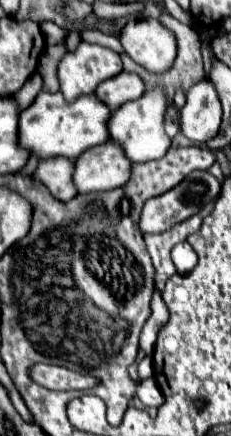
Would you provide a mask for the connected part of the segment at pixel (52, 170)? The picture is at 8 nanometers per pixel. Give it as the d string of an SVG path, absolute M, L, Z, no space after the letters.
M54 157L54 159L42 161L38 165L34 177L38 181L46 183L46 187L50 187L50 193L56 199L70 201L78 193L74 181L72 181L72 173L74 173L74 161L70 161L66 157Z

